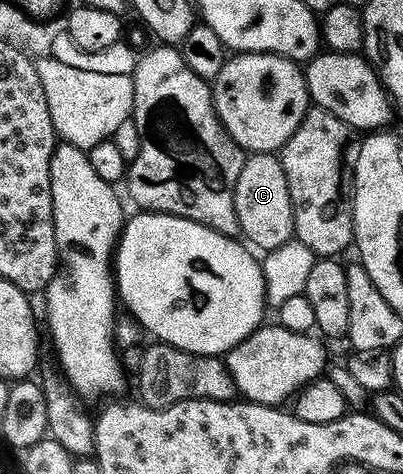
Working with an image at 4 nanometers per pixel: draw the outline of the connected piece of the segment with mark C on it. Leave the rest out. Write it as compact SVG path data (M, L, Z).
M250 153L247 156L244 167L240 167L240 179L236 179L236 219L240 219L241 236L255 250L269 251L292 240L294 208L281 156L274 153Z

